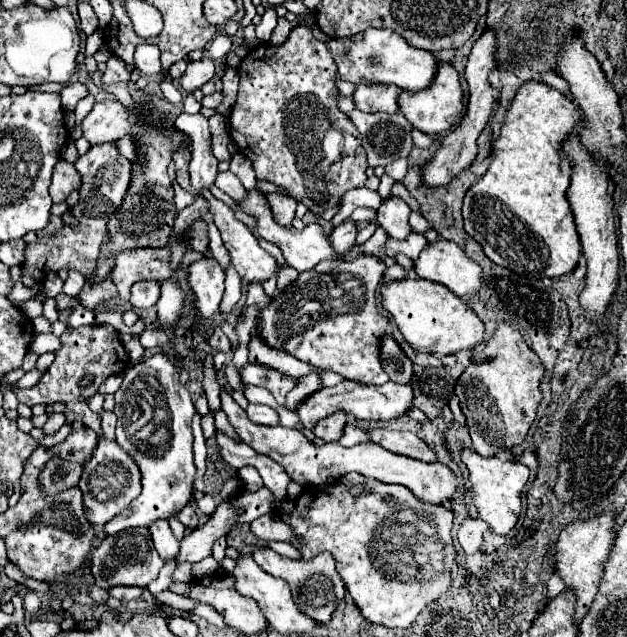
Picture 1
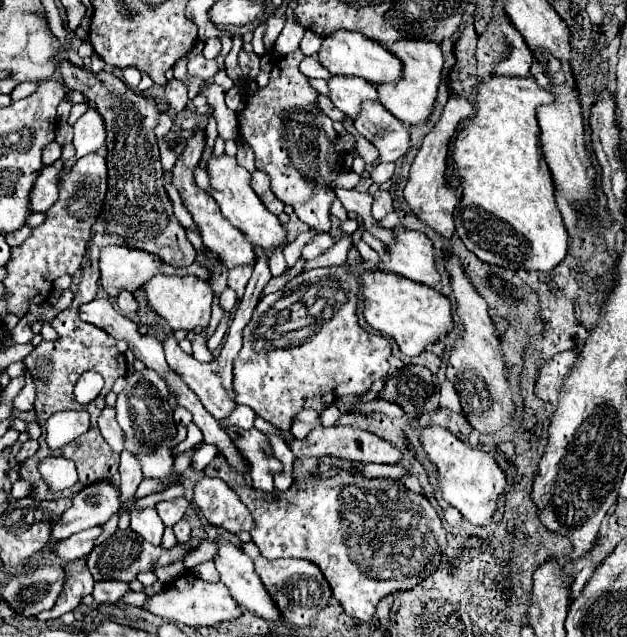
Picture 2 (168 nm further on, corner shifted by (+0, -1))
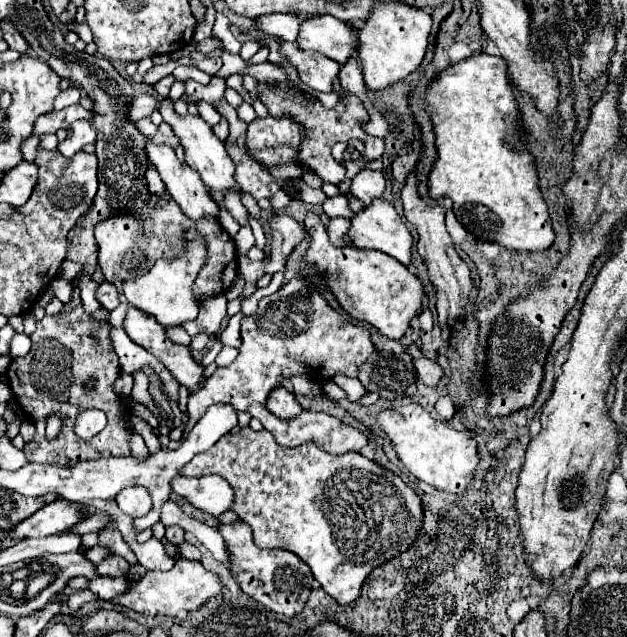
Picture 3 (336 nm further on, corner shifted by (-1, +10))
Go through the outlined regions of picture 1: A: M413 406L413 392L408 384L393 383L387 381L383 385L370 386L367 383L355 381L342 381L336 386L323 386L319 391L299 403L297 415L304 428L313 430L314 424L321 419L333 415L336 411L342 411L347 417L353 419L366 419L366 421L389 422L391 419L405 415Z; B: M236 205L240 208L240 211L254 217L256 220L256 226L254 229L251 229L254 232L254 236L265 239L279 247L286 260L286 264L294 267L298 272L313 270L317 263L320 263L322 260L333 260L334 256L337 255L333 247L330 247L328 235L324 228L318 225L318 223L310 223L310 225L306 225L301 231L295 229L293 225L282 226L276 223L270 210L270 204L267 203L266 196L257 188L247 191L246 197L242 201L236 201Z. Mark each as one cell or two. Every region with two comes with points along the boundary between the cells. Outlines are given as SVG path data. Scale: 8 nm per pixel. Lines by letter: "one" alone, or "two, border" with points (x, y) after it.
A: one
B: one

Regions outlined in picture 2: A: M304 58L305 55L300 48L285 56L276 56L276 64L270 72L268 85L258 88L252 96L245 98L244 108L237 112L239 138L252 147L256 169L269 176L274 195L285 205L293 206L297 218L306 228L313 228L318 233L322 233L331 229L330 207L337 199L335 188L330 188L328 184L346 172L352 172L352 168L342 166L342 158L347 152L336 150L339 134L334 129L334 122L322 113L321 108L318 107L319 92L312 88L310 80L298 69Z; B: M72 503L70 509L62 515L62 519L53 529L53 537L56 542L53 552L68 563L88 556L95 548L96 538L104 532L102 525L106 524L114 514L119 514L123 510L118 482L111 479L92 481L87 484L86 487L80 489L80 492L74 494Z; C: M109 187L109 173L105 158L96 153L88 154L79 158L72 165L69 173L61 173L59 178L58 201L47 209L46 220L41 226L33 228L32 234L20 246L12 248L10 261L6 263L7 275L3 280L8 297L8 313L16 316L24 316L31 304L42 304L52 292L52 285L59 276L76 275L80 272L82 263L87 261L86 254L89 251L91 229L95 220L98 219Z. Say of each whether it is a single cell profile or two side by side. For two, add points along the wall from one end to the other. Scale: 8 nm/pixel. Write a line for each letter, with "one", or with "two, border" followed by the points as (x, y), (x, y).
A: one
B: two, border (101, 525), (93, 525), (77, 531), (56, 542)
C: one

